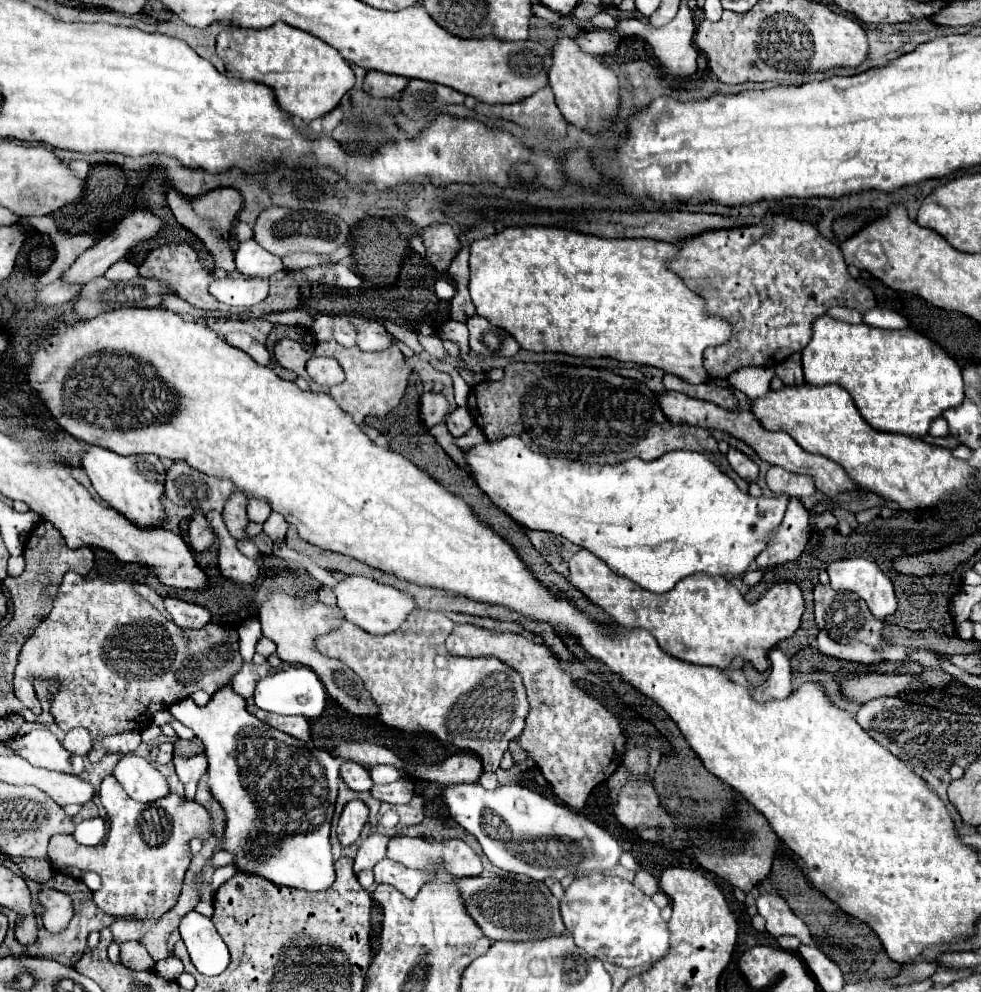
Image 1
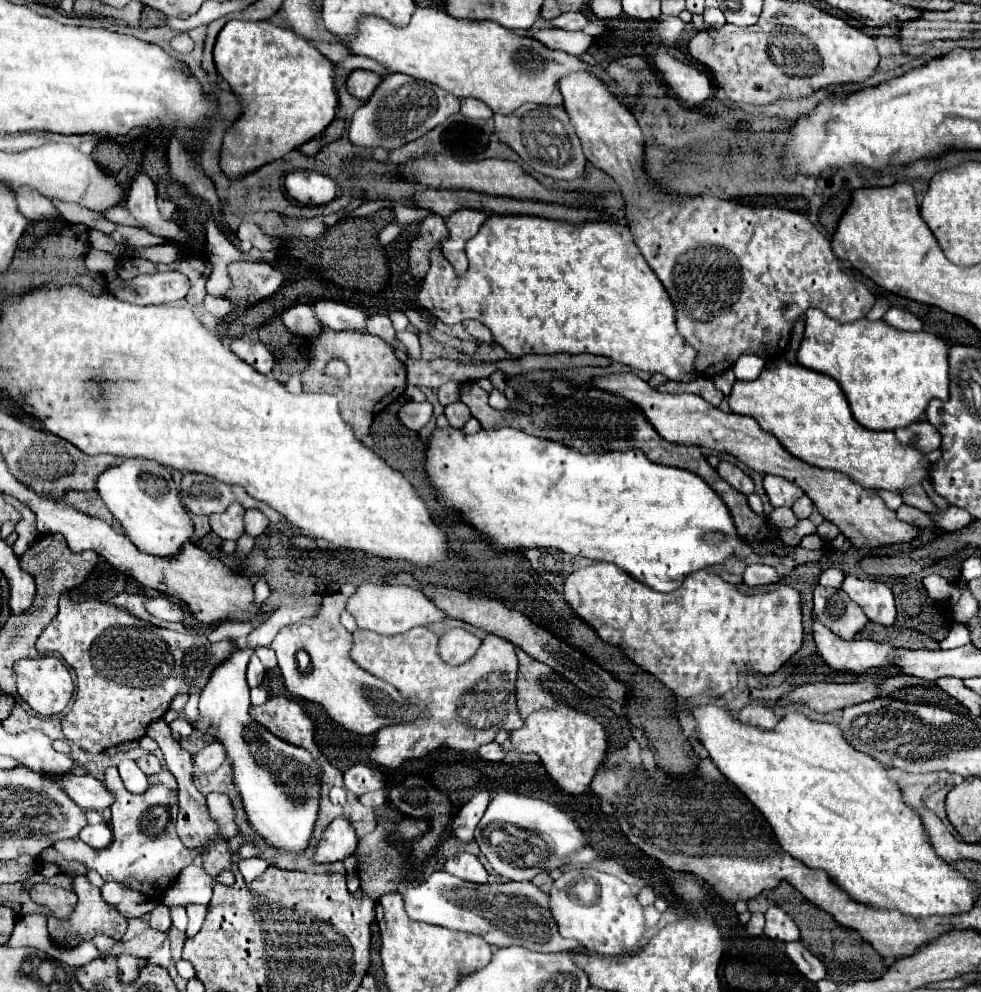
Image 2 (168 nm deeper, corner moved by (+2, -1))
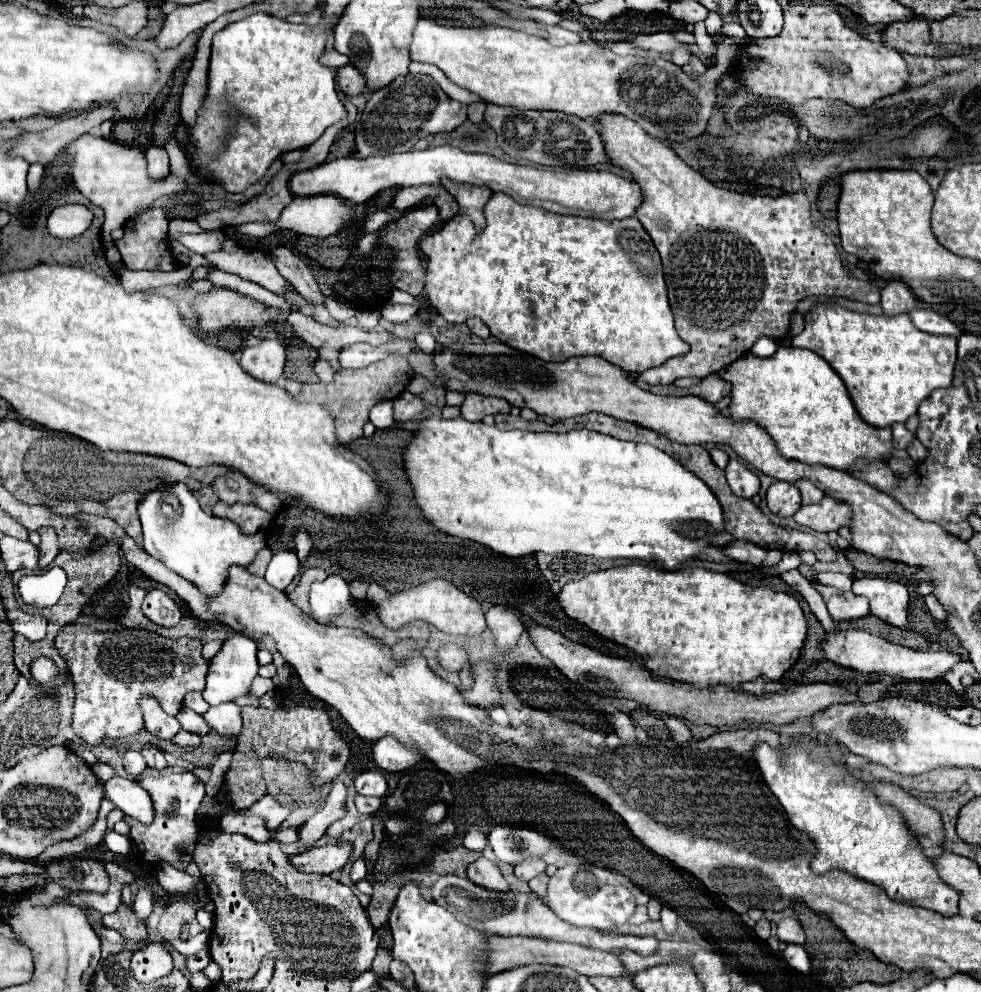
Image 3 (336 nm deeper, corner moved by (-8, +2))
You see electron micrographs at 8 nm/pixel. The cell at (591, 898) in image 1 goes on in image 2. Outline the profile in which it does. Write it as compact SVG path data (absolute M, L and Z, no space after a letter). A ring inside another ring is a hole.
M590 867L566 869L550 887L550 913L562 937L576 939L600 957L618 957L620 951L630 951L644 939L642 905L632 895L630 887L614 875Z

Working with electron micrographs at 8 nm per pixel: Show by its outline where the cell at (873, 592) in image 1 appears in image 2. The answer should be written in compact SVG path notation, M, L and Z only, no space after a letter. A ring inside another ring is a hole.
M846 575L842 583L842 591L852 597L868 615L870 621L880 623L880 625L892 625L896 617L896 605L894 605L894 595L890 587L878 581L862 581L852 575Z

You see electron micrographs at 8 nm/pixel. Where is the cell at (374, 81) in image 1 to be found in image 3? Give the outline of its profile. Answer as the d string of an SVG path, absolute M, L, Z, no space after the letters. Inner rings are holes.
M352 64L340 68L340 88L362 88L362 92L366 90L366 80L362 76L362 72L358 72Z

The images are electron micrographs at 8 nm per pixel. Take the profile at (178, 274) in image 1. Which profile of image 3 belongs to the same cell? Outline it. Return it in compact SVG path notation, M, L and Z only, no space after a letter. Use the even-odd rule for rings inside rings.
M150 208L130 218L124 226L124 238L116 240L116 246L122 254L124 266L130 270L166 270L168 272L178 268L168 248L168 218L164 216L162 208Z

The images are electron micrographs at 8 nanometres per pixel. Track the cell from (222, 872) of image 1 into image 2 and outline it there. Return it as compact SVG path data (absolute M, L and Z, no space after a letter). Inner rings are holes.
M252 857L252 859L242 859L242 861L240 861L240 873L246 877L246 883L254 881L254 879L256 879L258 875L262 875L268 867L270 867L270 859Z

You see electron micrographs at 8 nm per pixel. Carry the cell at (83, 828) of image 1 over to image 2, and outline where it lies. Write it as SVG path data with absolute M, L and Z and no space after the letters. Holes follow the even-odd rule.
M100 823L100 825L86 825L82 831L80 831L80 839L84 843L88 843L90 847L94 849L104 849L110 845L110 839L112 839L112 833L108 829L106 823Z

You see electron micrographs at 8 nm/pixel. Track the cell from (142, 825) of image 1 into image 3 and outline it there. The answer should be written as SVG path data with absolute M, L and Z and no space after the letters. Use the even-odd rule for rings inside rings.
M192 772L168 774L160 778L140 778L138 784L142 784L142 788L146 788L146 792L150 794L156 816L152 824L142 824L124 816L124 820L130 824L130 840L134 842L144 862L166 862L178 870L186 870L186 866L192 862L196 844L196 810L200 800L204 798L204 784Z

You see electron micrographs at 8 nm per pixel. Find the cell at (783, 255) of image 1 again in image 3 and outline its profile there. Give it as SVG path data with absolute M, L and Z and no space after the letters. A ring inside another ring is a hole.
M602 114L598 126L610 164L632 174L632 180L642 188L644 200L636 210L636 218L644 224L662 258L676 330L690 344L688 354L668 360L658 368L638 372L636 376L646 384L672 384L682 376L704 378L748 354L760 336L784 340L790 332L790 316L806 296L842 296L864 304L880 302L878 286L850 276L842 266L834 242L812 222L810 202L802 192L770 198L718 188L686 166L666 142L644 132L634 120L620 114Z

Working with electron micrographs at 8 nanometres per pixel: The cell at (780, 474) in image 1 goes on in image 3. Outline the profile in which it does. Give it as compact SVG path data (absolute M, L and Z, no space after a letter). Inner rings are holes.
M776 480L766 492L768 508L780 516L792 516L800 508L800 492L790 482Z

